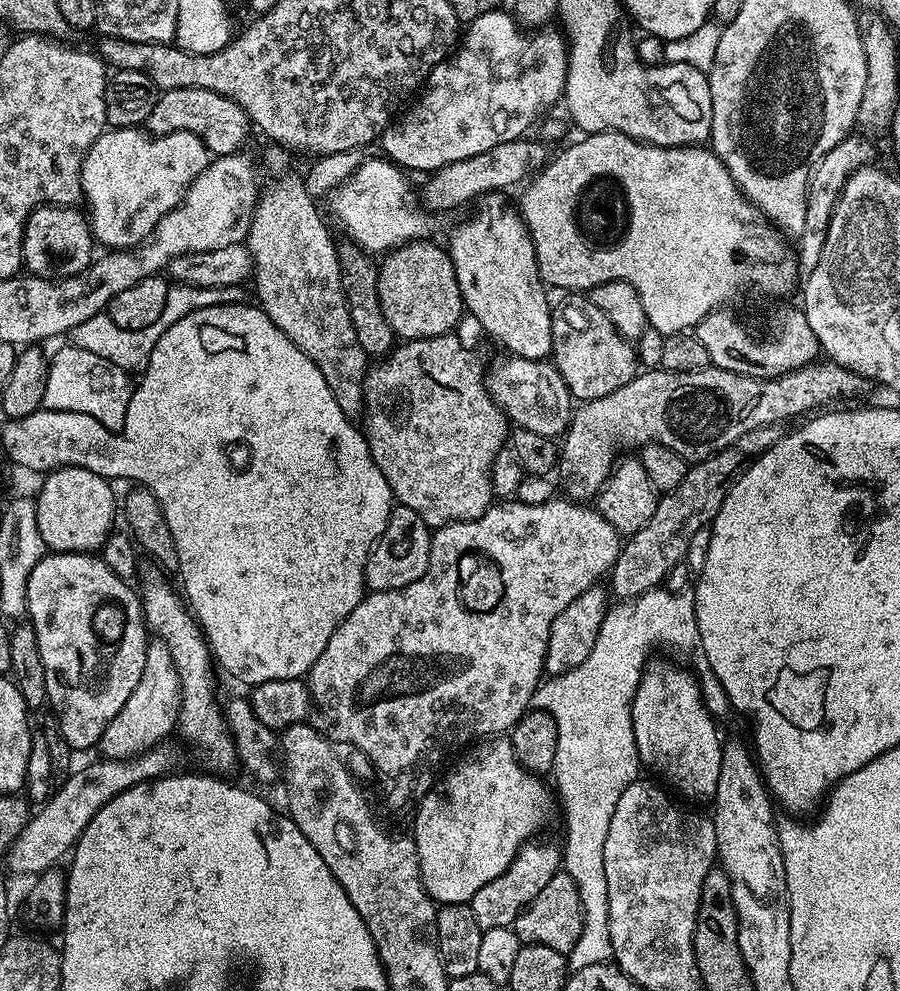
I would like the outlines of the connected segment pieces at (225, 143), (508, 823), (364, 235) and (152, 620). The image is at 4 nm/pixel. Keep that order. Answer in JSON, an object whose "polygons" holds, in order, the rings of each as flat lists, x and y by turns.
{"polygons":[[[183,88,166,90,157,95,146,128,152,136,189,132,207,146,213,157,234,156,243,149,240,147,248,140,250,121,242,106,235,104,229,96,214,94,214,90]],[[507,735,485,739,477,743,456,764,456,769,449,776,441,775,433,783,432,791,420,799,415,809,416,832,414,839,418,850,420,877,428,895,441,904,466,904,486,882,494,882,498,874,514,862,518,850,523,844,533,839,535,832,540,832,548,824,554,808,554,796,544,789,539,775,525,770,517,764,512,749,512,741]],[[379,158,380,160,365,159,358,170,354,170,354,174,350,174,350,178,346,178,346,182,342,182,339,188,336,188,330,194,332,200,332,212,340,219,340,224,344,227,344,232,351,243,357,244,359,248,364,249,369,254,387,254,393,248,400,248,408,243,409,240,419,240,427,237,429,213,422,207,421,201,418,199,417,193,412,192,412,188,408,185,408,180,403,171,396,164,387,158]],[[148,567,143,569,142,579,138,584,138,595,149,633,168,647,170,658,174,658,174,666,180,675,179,735,189,745,192,743,194,747,200,748,200,756,204,759,204,764,208,767,205,769,209,773,228,774,224,772,237,767,238,759,232,736,228,732,228,723,224,720,218,700,216,704,217,669,214,667,212,649,204,639,204,631,200,629,196,617,192,615,181,593,172,589,172,584,168,581,171,579,159,567]]]}

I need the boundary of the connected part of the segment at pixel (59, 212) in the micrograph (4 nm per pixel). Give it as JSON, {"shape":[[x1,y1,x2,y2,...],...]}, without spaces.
{"shape":[[44,204,28,216,24,227,23,263,33,276,63,278,86,271,94,259,94,237,86,216,79,207]]}

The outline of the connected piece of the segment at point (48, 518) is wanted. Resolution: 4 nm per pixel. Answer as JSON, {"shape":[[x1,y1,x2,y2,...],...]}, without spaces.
{"shape":[[58,468,55,472,47,473,43,477,44,485,40,488,40,493,35,493,36,513,38,514,38,531,42,533,42,542,49,553,54,552,82,552,85,554,99,553,100,547,106,542,106,538,112,535,114,525,112,523,118,520,118,496,112,493,113,485,107,480,103,480,98,474,94,474,89,468]]}

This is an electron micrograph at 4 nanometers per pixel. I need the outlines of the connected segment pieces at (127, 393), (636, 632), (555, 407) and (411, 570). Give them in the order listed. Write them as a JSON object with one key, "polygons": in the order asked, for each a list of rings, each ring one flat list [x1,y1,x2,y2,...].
{"polygons":[[[65,346,57,350,56,357,53,355,48,365,43,407,90,414,99,427,119,434,126,422,132,390,129,373,114,366,114,362,106,362,106,358,97,358,86,350]],[[657,586,649,592,643,592,631,602,613,603,604,613,598,642,594,642,594,650,590,650,586,662,582,662,582,666,574,666,574,670,566,674,545,679,532,695,531,707,550,712,554,718,556,749,550,776,551,779,556,779,554,792,558,797,559,807,560,804,564,807,562,870,570,874,570,878,574,878,574,886,578,886,578,898,582,898,584,911,582,938,578,938,578,946,574,946,574,950,567,953,568,967,572,972,586,970,586,966,607,964,612,960,610,898,604,869,606,830,610,830,610,818,614,818,614,806,618,806,622,790,633,784,642,772,632,729,632,703,640,680,644,677,644,669,649,663,648,655,655,650,656,644,673,648,676,652,688,652,691,648,695,649,699,642,695,599,691,595,677,594,668,591,664,586]],[[521,356,504,359,508,360,486,372,492,401,504,411,504,415,515,427,534,430,534,434,543,436,563,437,572,418,574,401,555,363,547,359,527,360]],[[396,504,386,522,386,530,381,534,364,567,364,583,373,592,389,592,402,586,410,586,422,574,426,574,430,562,432,532,414,510]]]}

